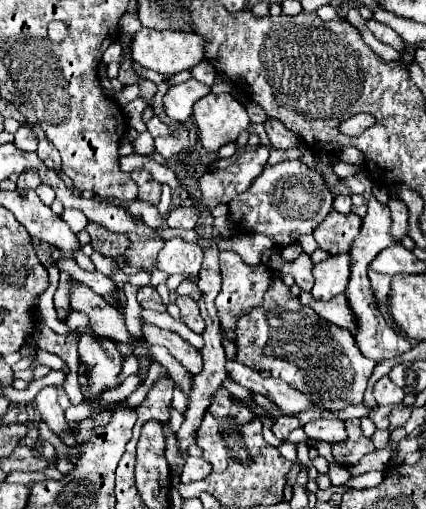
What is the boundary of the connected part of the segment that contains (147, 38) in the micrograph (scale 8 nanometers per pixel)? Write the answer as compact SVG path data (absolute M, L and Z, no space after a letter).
M140 29L132 37L132 59L142 65L144 69L152 69L164 77L170 77L174 73L192 69L204 59L204 39L198 33L186 33L186 31L154 31L154 29Z

